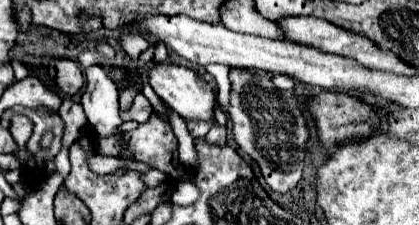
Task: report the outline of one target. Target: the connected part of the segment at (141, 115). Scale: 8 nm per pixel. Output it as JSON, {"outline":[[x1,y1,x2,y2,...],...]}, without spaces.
{"outline":[[142,93,136,95,134,105,132,105,130,111,126,111,126,113,120,111,120,117,124,121,138,121,138,123,146,123,150,119,150,115,152,115,152,105,150,105,150,101]]}

